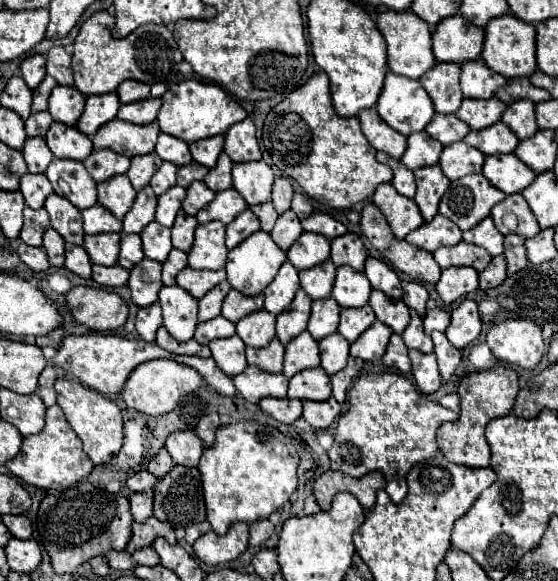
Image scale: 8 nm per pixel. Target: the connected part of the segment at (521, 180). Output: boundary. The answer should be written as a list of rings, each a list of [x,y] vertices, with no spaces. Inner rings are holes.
[[[515,155],[487,157],[483,165],[483,175],[505,195],[521,193],[535,179],[535,173]]]

